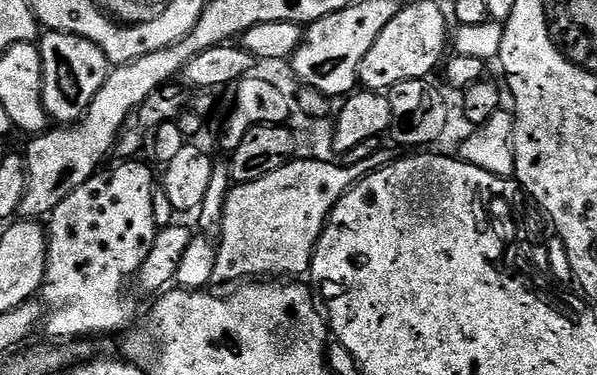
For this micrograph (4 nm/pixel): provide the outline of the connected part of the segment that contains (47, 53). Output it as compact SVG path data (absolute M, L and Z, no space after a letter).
M50 30L42 33L37 47L43 63L43 108L48 117L59 126L70 126L82 120L87 115L87 107L93 102L97 90L101 90L101 86L107 81L109 61L106 54L93 42L89 42L89 38Z

